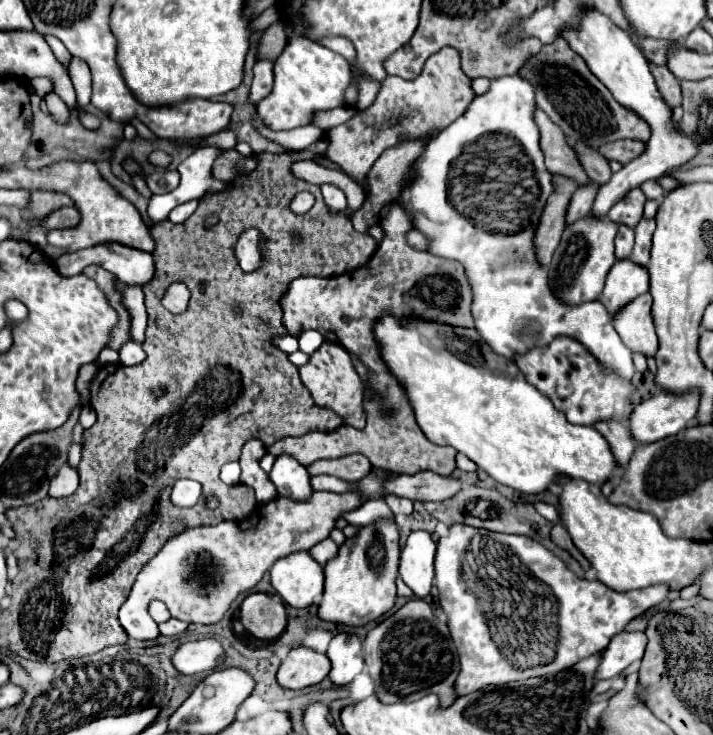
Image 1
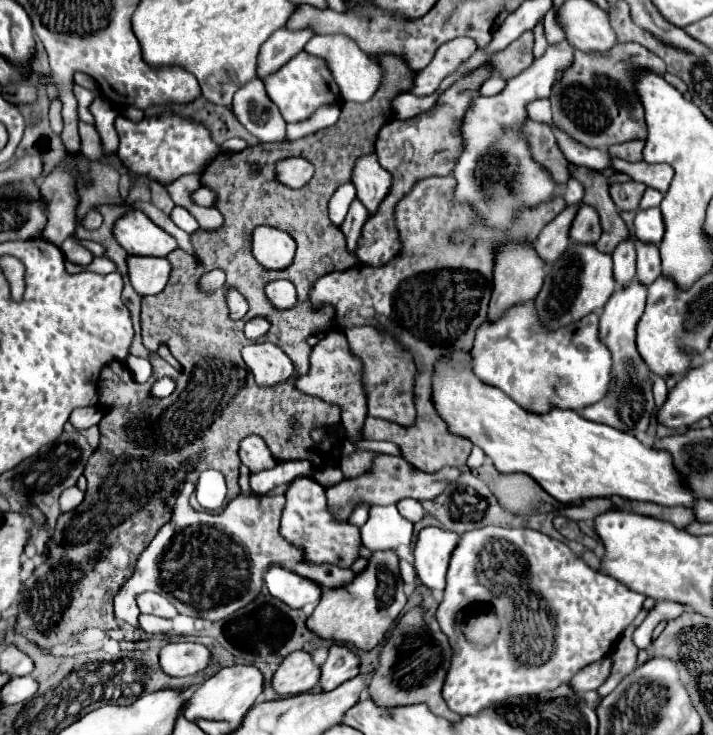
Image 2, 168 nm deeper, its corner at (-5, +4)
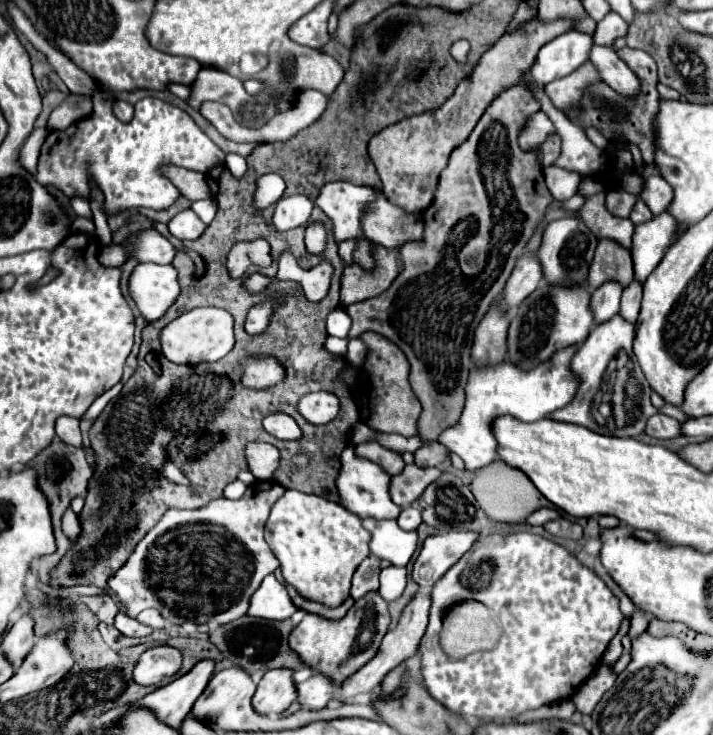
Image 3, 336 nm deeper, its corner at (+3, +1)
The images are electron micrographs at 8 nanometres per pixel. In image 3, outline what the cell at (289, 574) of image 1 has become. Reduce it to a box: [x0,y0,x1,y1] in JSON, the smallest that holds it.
[248,575,298,619]

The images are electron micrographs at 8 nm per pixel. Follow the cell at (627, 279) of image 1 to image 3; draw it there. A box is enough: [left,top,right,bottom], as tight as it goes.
[550,315,658,437]

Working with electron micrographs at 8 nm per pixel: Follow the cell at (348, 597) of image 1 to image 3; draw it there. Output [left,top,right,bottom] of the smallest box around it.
[288,591,388,683]

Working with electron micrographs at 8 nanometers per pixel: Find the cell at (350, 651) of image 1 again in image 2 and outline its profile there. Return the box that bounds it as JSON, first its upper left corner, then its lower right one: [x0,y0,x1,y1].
[320,644,358,692]

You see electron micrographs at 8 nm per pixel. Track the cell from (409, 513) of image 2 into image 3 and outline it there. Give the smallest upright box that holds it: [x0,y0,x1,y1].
[396,507,422,531]

